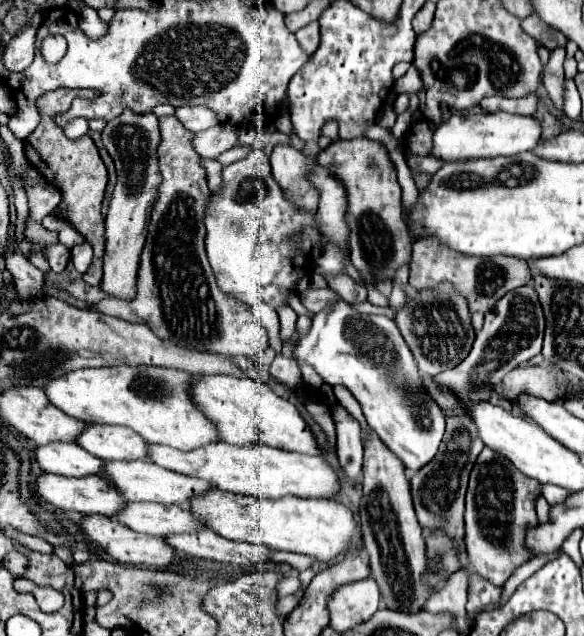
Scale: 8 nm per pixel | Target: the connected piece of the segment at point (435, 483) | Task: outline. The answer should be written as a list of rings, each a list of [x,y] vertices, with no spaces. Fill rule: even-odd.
[[[454,414],[446,418],[446,434],[444,434],[438,454],[426,466],[422,466],[416,472],[416,476],[410,480],[414,510],[416,510],[420,526],[446,530],[448,536],[452,536],[458,542],[458,546],[462,548],[462,554],[466,554],[464,518],[462,518],[464,516],[464,494],[468,488],[468,476],[482,448],[484,444],[478,438],[476,426],[468,420],[468,416]]]

